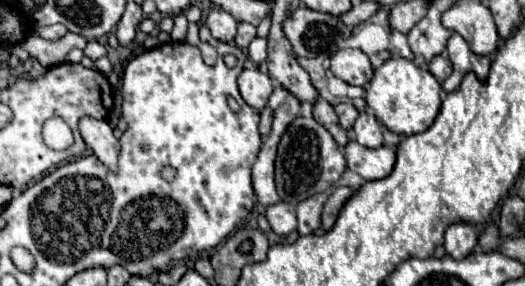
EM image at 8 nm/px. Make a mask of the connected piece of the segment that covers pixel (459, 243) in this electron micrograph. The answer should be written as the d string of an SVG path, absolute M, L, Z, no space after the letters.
M452 224L444 234L444 248L446 254L460 260L474 252L476 246L476 232L470 224Z

